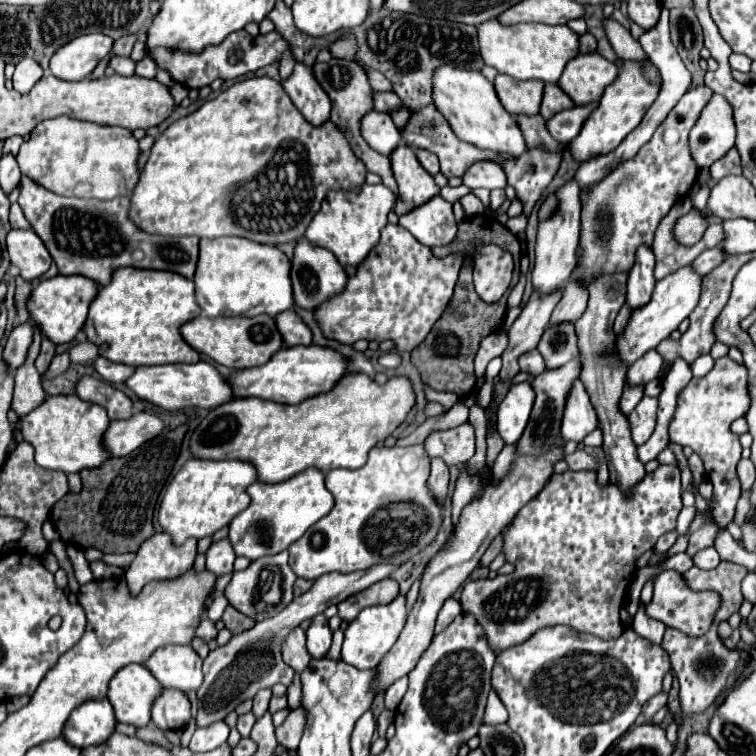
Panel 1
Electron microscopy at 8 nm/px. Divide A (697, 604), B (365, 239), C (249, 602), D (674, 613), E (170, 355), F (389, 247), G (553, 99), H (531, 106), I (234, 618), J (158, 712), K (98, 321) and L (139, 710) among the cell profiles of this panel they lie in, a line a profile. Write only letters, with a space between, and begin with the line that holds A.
A D
B
C
E K
F
G
H
I
J
L

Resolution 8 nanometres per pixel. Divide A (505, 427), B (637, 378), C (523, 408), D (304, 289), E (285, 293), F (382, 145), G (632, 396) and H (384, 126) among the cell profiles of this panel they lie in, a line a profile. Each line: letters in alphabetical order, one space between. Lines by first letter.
A C
B
D
E
F H
G

